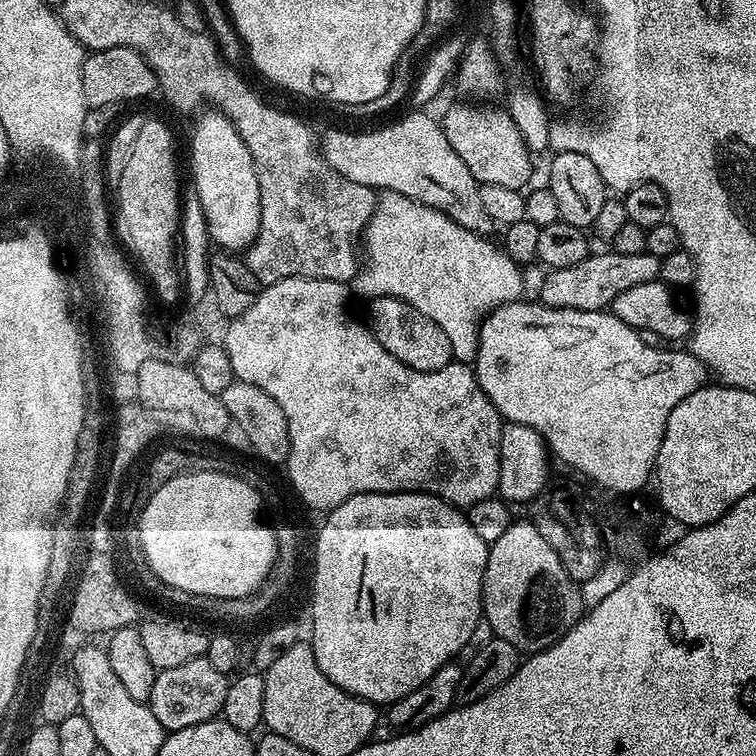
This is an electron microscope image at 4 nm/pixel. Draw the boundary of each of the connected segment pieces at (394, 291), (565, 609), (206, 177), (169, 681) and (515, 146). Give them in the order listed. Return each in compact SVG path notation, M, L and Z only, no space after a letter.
M384 192L377 199L374 214L364 228L362 267L357 271L354 288L367 298L389 296L414 306L418 314L426 314L426 318L430 318L430 322L434 322L434 326L439 326L446 338L450 338L453 361L472 362L476 359L480 323L484 317L498 306L519 300L525 295L521 265L515 264L492 242L477 232L458 226L458 222L422 202L397 192Z
M517 519L510 530L506 530L506 534L498 537L498 542L488 545L482 598L482 616L486 624L492 627L491 635L497 640L510 642L510 646L522 654L553 648L586 612L580 597L580 584L566 574L566 566L562 566L562 558L554 554L554 546L550 546L550 542L546 542L546 538L542 538L542 534L538 534L538 530L527 519Z
M208 110L192 128L192 180L196 183L194 195L200 199L206 218L209 241L229 254L243 253L260 233L258 174L246 142L242 142L231 118L219 110Z
M207 655L190 658L190 662L182 662L182 666L157 671L146 703L165 733L186 730L186 726L198 726L198 722L215 720L223 713L229 683L229 677L214 667Z
M460 102L442 116L442 127L446 134L446 142L454 146L454 154L466 162L466 170L474 174L477 184L493 184L494 186L510 186L521 190L529 187L528 179L532 176L533 153L528 151L522 134L518 134L518 126L514 126L514 118L510 118L507 107L491 108L488 102Z

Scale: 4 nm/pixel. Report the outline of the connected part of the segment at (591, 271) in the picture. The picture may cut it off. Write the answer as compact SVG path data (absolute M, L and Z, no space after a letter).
M605 250L597 256L596 253L589 254L582 262L578 262L578 266L551 269L547 273L548 277L540 284L538 300L551 308L599 312L607 309L614 302L614 298L618 298L618 294L657 279L660 275L660 262L657 256L646 251L642 254L618 254Z

